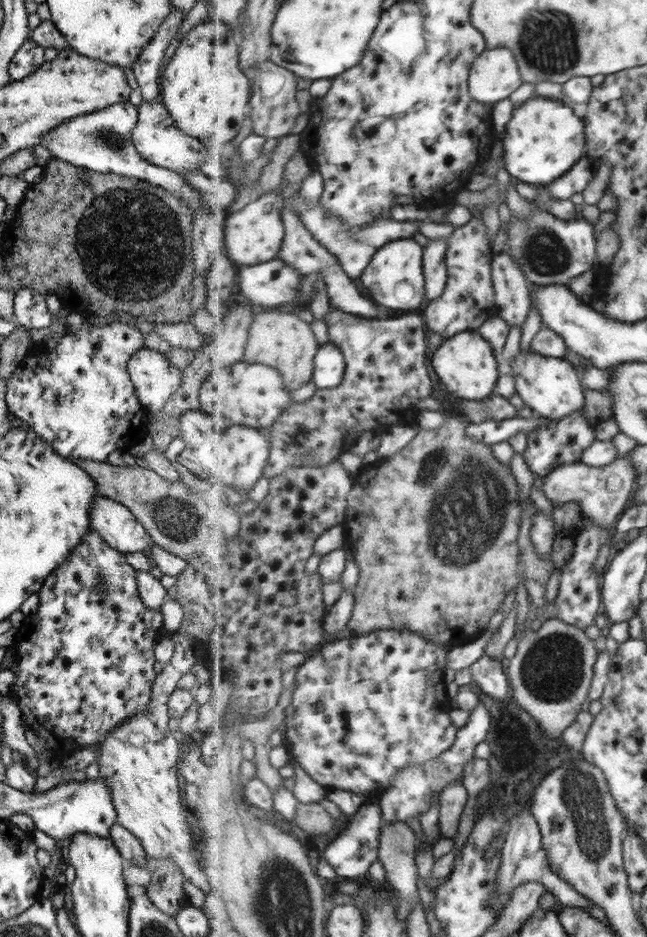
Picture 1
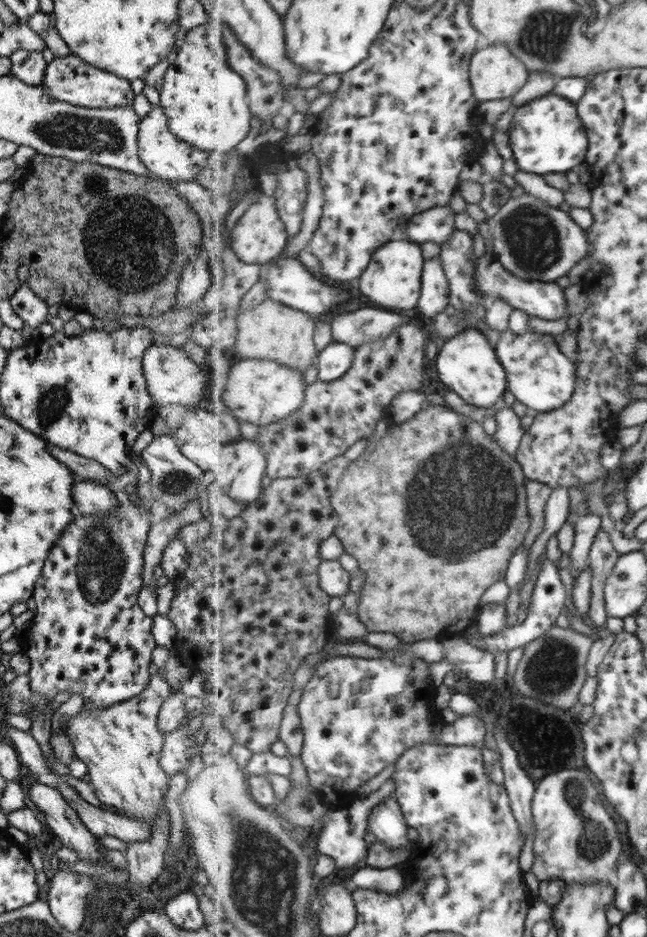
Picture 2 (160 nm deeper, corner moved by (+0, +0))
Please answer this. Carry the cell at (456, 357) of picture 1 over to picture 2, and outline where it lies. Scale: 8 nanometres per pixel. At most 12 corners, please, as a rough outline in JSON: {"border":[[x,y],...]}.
{"border":[[478,328],[438,352],[438,378],[477,407],[502,402],[508,372]]}

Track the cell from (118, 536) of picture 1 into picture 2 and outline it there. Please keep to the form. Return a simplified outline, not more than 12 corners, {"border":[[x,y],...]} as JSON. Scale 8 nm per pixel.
{"border":[[75,478],[71,514],[108,515],[115,494]]}

